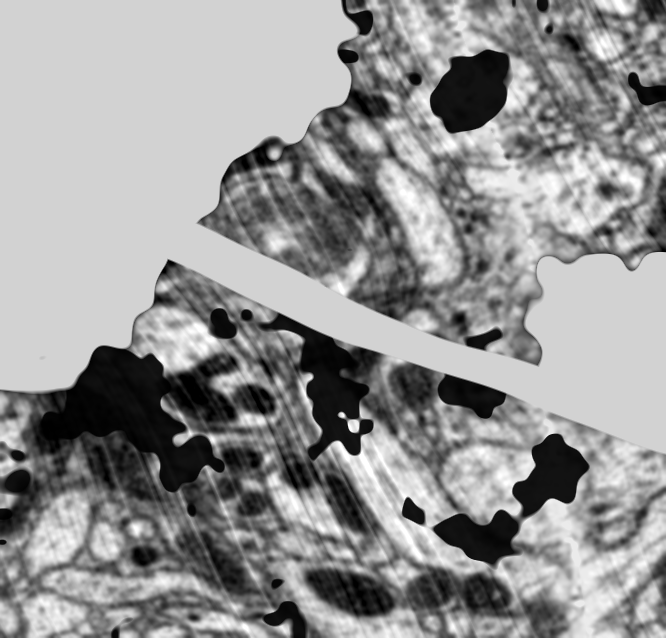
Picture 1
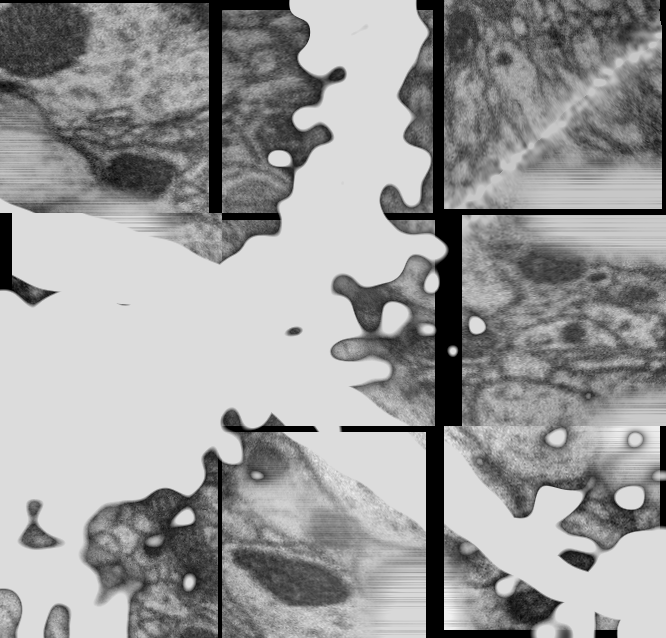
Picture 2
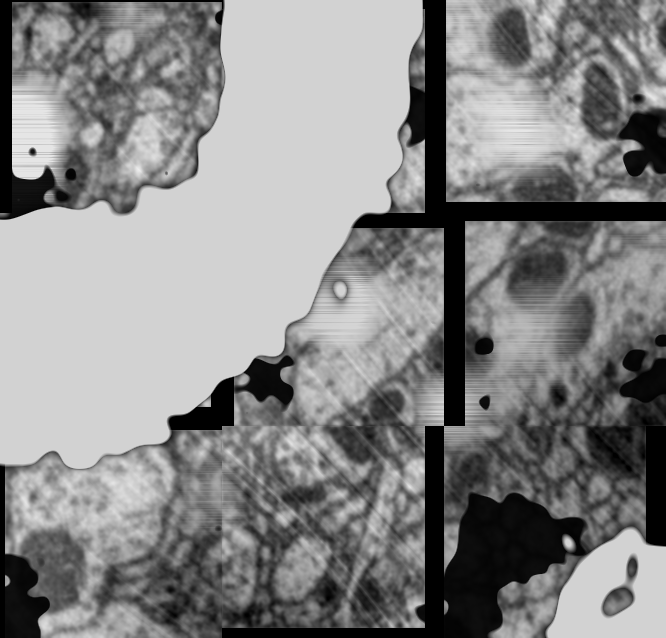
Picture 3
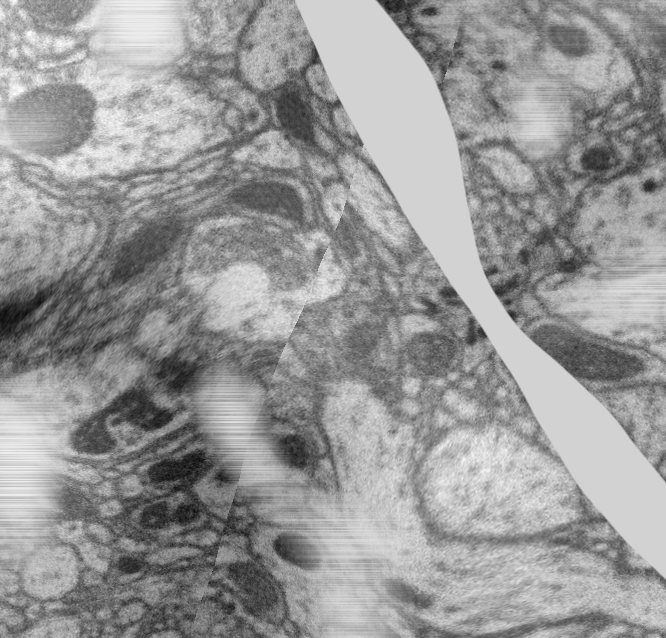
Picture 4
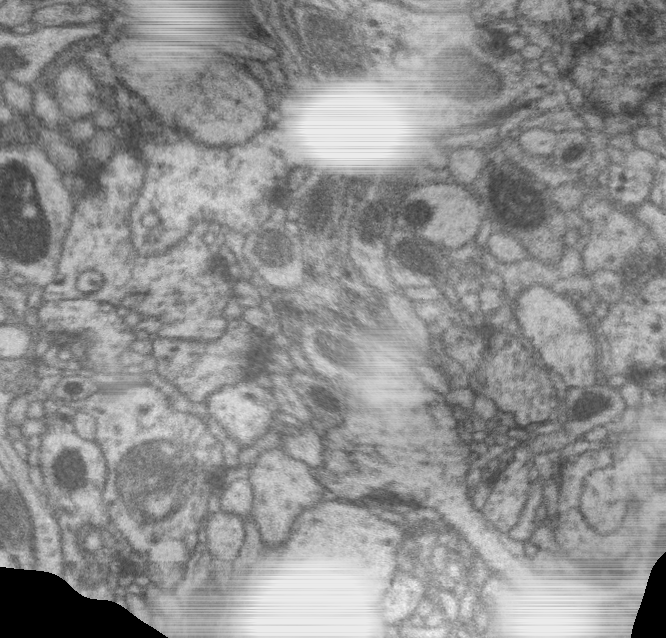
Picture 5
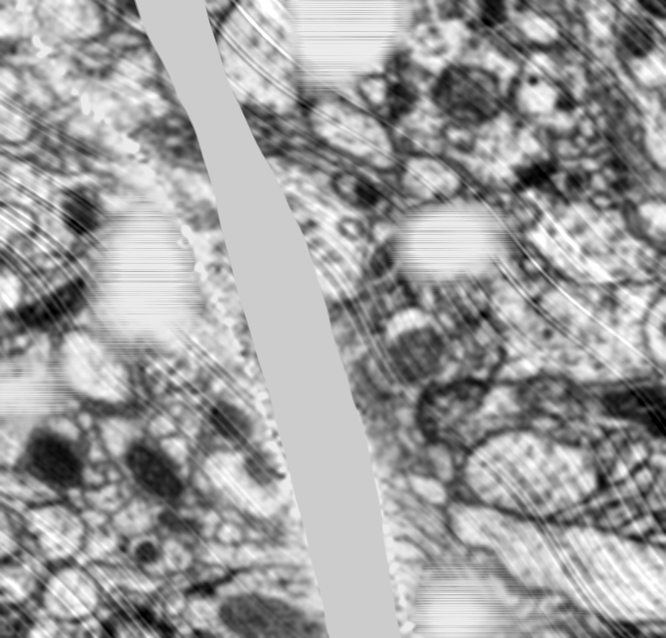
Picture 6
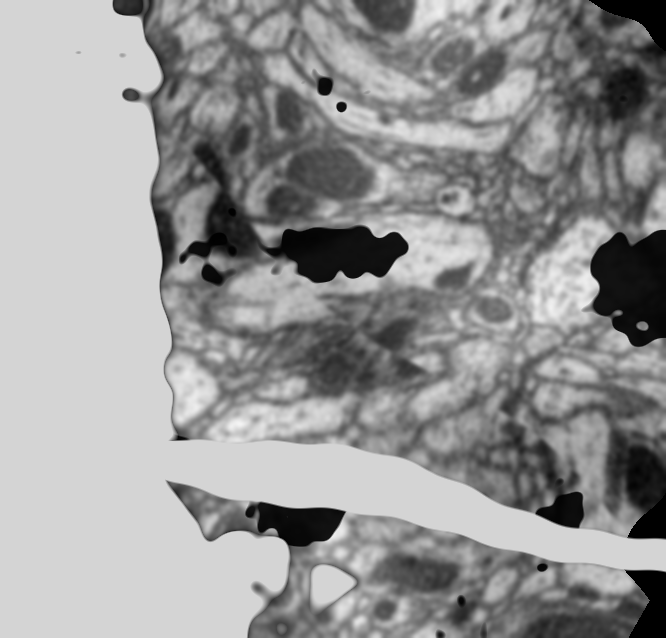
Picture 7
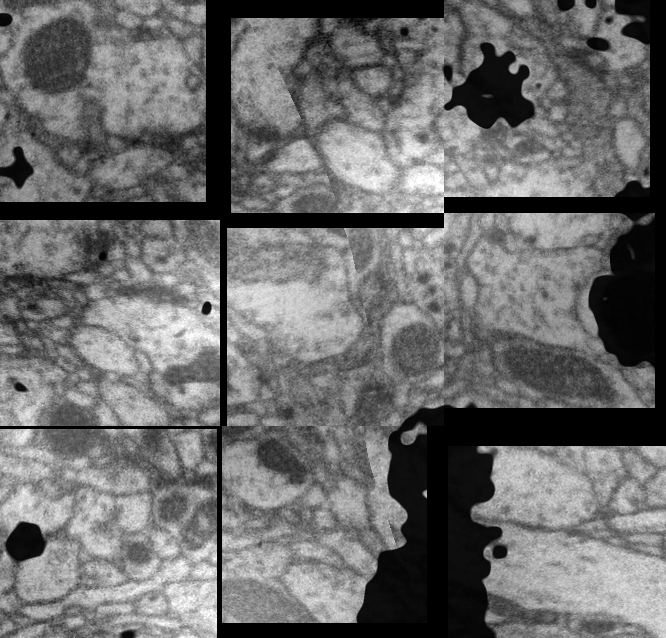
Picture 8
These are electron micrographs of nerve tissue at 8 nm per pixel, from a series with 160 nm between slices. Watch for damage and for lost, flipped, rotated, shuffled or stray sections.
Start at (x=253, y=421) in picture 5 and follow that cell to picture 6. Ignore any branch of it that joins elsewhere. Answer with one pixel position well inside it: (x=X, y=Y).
(x=429, y=178)

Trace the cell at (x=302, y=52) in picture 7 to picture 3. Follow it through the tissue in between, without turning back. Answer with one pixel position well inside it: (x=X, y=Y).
(x=416, y=474)

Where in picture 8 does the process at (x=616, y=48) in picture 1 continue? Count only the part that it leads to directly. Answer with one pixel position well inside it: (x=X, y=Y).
(x=619, y=40)

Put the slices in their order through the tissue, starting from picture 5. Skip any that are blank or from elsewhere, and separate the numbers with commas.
5, 6, 8, 4, 1, 2, 3, 7

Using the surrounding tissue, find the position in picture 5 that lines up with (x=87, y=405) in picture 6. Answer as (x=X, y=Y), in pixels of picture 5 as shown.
(x=576, y=308)

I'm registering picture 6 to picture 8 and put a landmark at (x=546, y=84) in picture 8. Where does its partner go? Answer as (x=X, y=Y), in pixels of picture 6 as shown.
(x=578, y=109)

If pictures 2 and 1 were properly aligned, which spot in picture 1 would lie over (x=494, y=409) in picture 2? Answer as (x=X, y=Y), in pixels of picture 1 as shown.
(x=455, y=469)

